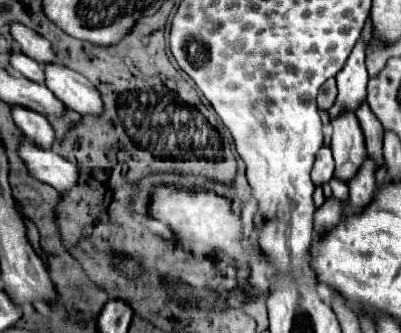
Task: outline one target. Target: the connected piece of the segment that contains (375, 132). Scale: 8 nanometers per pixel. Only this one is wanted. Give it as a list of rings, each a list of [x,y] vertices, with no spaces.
[[[366,101],[360,105],[360,109],[356,109],[356,117],[358,117],[360,127],[364,131],[364,137],[366,137],[368,155],[372,155],[372,159],[376,159],[376,163],[382,165],[384,163],[384,159],[382,159],[382,135],[384,135],[384,127],[380,127],[378,119],[372,115],[372,109],[368,109]]]

